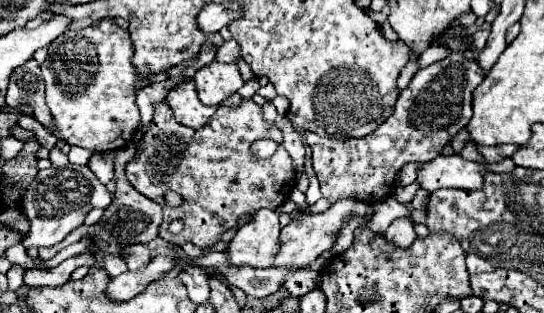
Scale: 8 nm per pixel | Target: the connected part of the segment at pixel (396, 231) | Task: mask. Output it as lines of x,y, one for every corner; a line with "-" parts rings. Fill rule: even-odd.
397,218
389,228
387,228
387,232
383,234
383,238
389,242
389,244
393,244
393,246
397,246
397,248
407,248
407,246
411,246
411,242
415,240
415,230
413,230
413,224
411,224
411,220
409,218

